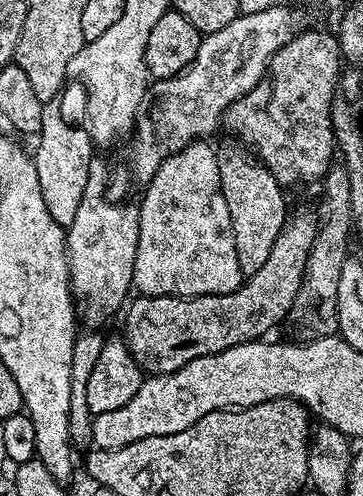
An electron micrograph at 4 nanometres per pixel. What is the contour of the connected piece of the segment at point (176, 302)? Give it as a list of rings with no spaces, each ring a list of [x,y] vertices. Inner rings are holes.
[[[297,210],[294,214],[292,211],[263,268],[248,275],[237,290],[224,294],[194,294],[192,298],[134,297],[124,311],[123,341],[137,365],[149,376],[170,374],[191,360],[199,360],[199,356],[211,356],[244,342],[264,339],[268,330],[275,329],[284,318],[286,321],[290,317],[318,225],[318,211]]]

